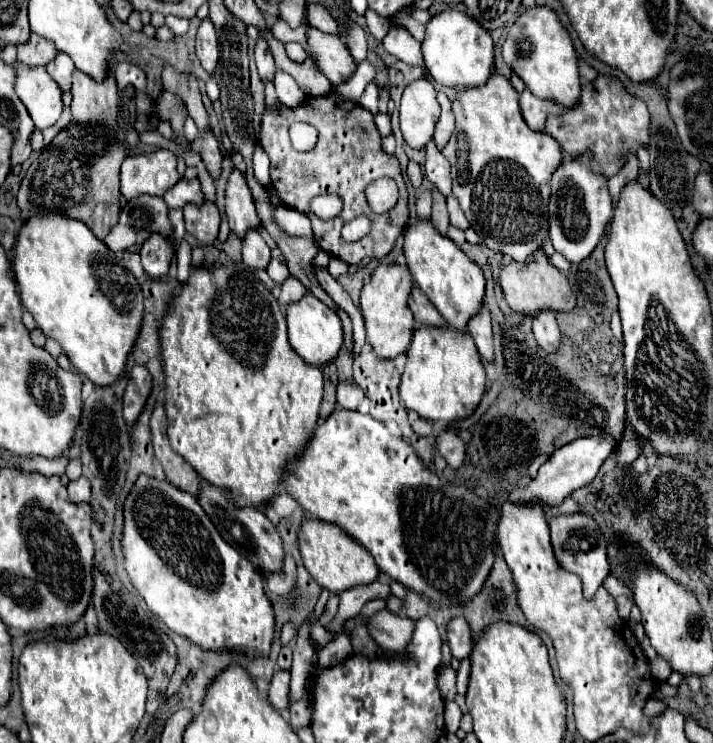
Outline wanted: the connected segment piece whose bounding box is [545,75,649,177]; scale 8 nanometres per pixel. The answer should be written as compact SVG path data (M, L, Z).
M599 75L595 81L581 87L581 99L579 99L577 105L565 109L561 115L549 115L547 117L545 131L553 139L557 139L557 143L563 147L563 153L567 153L569 157L591 151L595 155L593 171L599 171L599 173L611 177L619 171L621 157L627 151L637 151L639 145L647 145L647 139L649 139L649 111L647 111L647 105L639 97L631 95L617 77Z

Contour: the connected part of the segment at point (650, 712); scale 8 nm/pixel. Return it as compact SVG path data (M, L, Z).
M649 699L644 706L643 713L647 717L656 717L665 711L663 700Z

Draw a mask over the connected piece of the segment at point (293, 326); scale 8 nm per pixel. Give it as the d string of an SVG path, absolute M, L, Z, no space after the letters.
M305 291L299 301L287 305L287 327L291 347L311 365L323 367L325 363L331 363L343 345L343 329L337 313L321 303L311 291Z

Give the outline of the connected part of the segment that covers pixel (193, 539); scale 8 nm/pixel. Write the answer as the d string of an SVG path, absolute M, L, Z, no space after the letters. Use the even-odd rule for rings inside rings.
M139 475L139 479L135 481L135 485L131 487L125 505L123 505L123 535L121 535L121 551L123 551L123 569L127 573L127 577L131 579L133 587L137 589L137 593L143 597L143 601L147 603L147 607L153 611L153 615L157 615L171 631L193 639L197 645L201 645L203 649L221 649L223 645L227 647L235 647L239 651L255 651L255 653L269 653L269 645L273 639L273 627L275 627L275 619L273 619L273 607L269 597L263 591L263 577L259 571L255 571L255 567L247 561L247 557L239 555L229 543L225 543L225 539L219 535L219 531L215 529L215 525L211 523L211 519L207 517L207 513L201 509L201 505L195 501L193 495L187 495L187 491L181 491L179 487L175 487L169 481L159 481L155 477L149 475Z

